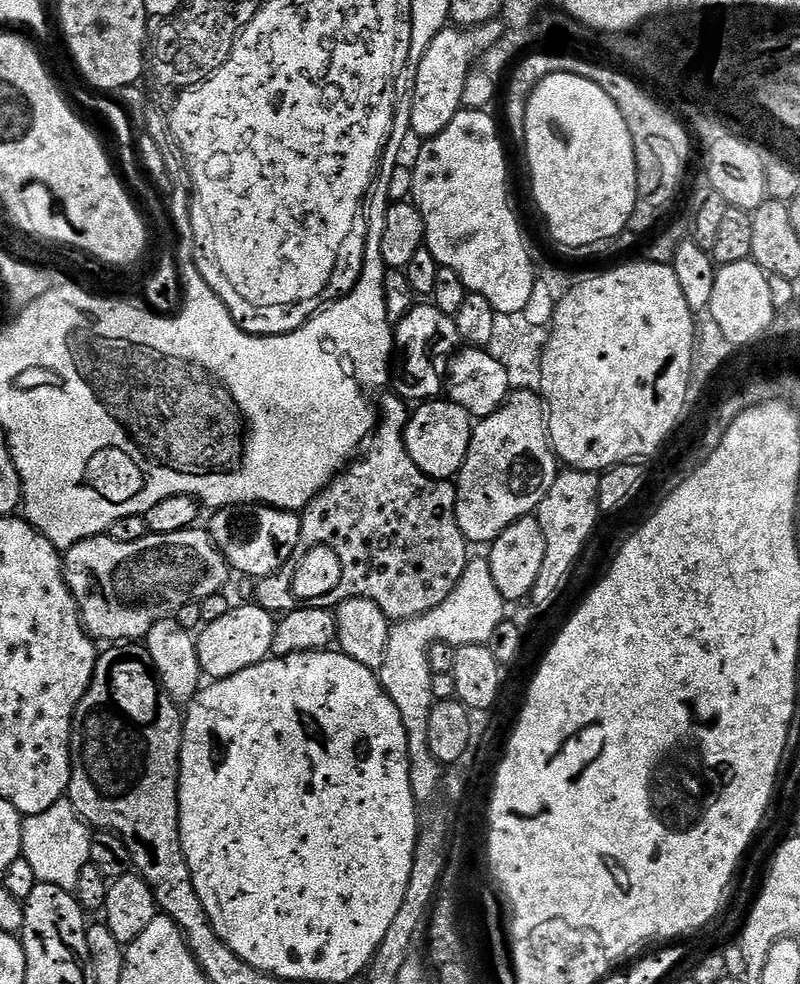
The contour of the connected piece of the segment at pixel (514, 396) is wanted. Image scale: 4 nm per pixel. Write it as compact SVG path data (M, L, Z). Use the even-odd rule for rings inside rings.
M513 391L503 408L473 427L468 457L455 481L456 517L469 545L491 545L506 526L533 515L554 486L558 461L548 438L546 408L541 397L532 392Z

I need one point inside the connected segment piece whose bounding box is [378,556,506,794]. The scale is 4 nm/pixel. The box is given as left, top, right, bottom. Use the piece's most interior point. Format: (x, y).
(474, 610)

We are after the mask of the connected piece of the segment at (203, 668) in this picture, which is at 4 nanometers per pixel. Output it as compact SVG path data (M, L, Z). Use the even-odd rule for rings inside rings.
M255 602L244 604L241 608L224 610L218 622L204 624L196 636L196 649L200 659L200 671L213 681L224 680L227 676L238 674L250 666L260 664L272 656L272 643L276 633L277 621L273 613Z

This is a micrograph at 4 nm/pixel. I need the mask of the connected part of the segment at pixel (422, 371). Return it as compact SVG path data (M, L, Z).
M417 303L408 311L406 318L394 325L394 392L401 400L434 400L445 391L445 377L441 369L440 372L436 369L436 343L439 340L440 352L444 358L451 357L461 343L455 319L438 310L435 303Z

